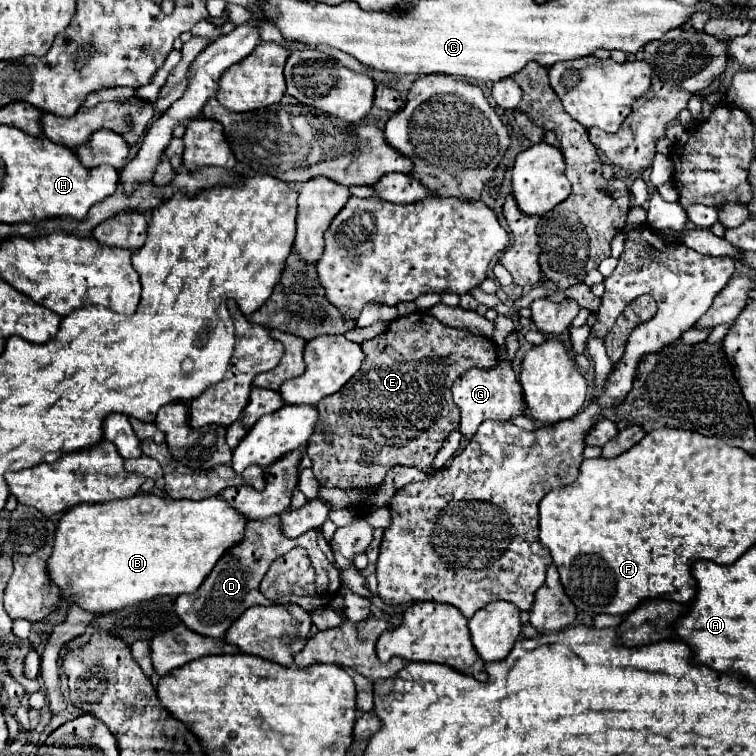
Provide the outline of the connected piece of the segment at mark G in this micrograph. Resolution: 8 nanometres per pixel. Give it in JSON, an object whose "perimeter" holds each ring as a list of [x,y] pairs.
{"perimeter":[[[498,349],[498,365],[490,371],[482,369],[470,369],[464,375],[460,375],[454,385],[452,385],[452,395],[454,403],[460,409],[460,433],[466,439],[472,439],[480,427],[482,421],[486,419],[496,419],[496,421],[510,421],[512,417],[524,415],[526,403],[522,403],[522,387],[506,361],[506,349]]]}

